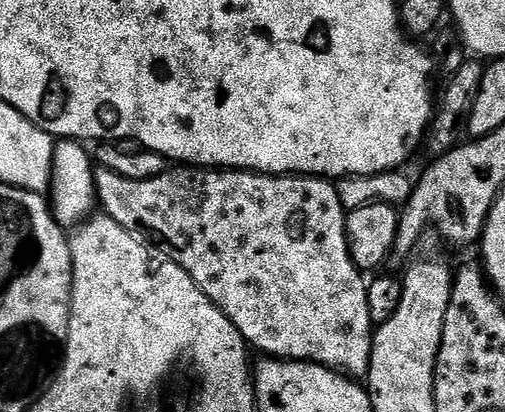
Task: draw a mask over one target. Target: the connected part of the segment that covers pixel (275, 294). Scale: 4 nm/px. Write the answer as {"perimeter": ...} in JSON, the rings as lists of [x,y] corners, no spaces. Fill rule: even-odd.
{"perimeter":[[[170,167],[165,173],[156,175],[152,179],[128,179],[124,175],[116,175],[112,171],[99,168],[94,175],[94,191],[96,194],[97,204],[100,206],[101,212],[107,217],[116,219],[116,223],[120,223],[120,227],[124,227],[132,234],[141,234],[143,238],[154,236],[164,248],[167,249],[169,260],[174,261],[180,267],[184,267],[184,271],[188,271],[188,275],[192,275],[192,279],[196,283],[196,287],[200,287],[200,291],[204,291],[204,295],[208,295],[208,299],[214,302],[216,307],[220,307],[220,311],[224,311],[224,315],[228,315],[228,319],[232,319],[232,323],[236,327],[236,331],[240,331],[240,335],[245,339],[247,346],[256,348],[270,359],[285,359],[288,361],[313,361],[315,365],[326,365],[330,369],[337,369],[339,373],[345,373],[351,379],[362,379],[370,372],[370,352],[374,346],[374,331],[376,326],[371,323],[368,315],[368,295],[366,287],[368,284],[363,270],[356,267],[354,260],[350,258],[350,248],[348,247],[348,239],[346,238],[346,214],[347,210],[343,208],[341,200],[338,198],[335,186],[329,180],[321,177],[311,177],[309,175],[267,175],[264,173],[256,173],[253,171],[239,171],[237,169],[222,169],[219,171],[214,167]]]}

